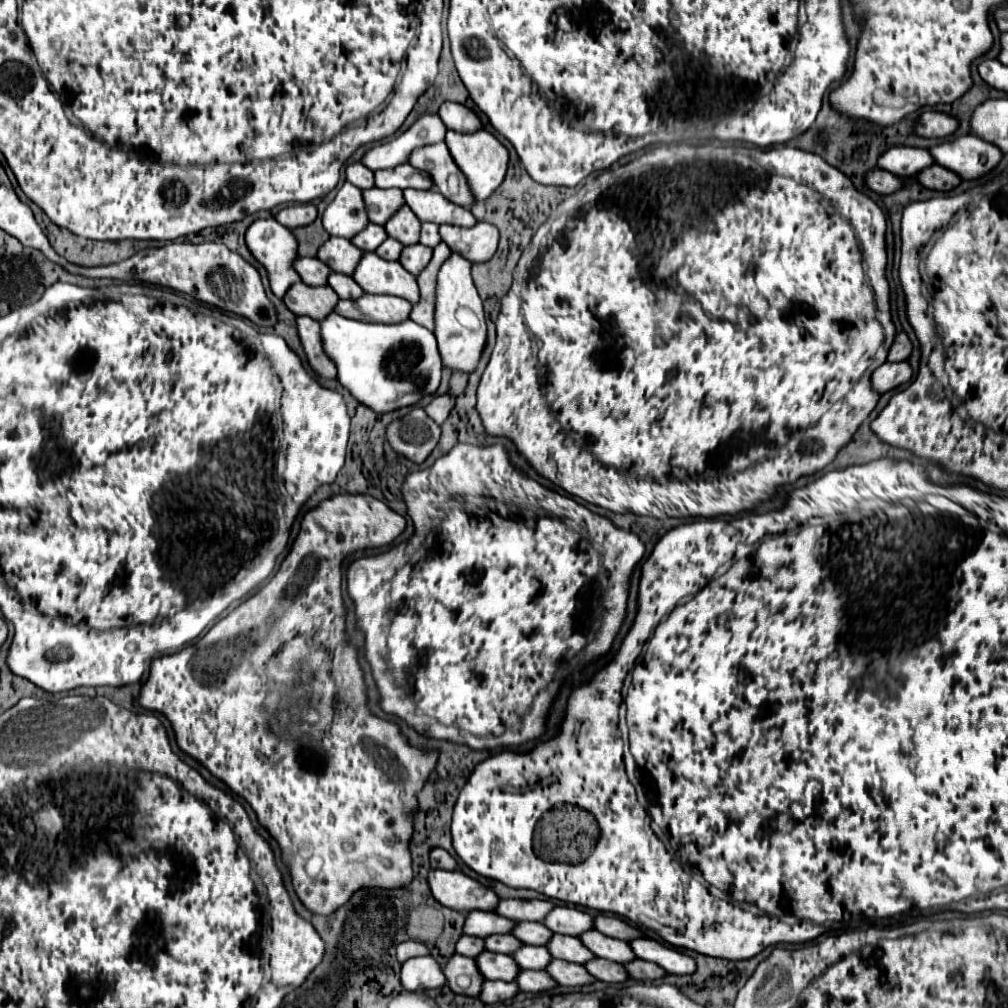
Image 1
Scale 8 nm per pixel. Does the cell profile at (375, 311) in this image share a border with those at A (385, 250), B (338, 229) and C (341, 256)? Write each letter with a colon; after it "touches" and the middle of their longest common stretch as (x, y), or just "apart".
A: apart
B: apart
C: apart

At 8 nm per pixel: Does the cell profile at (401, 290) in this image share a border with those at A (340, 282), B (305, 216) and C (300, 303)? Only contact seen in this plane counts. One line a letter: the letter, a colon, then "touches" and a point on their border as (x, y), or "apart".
A: touches (358, 284)
B: apart
C: apart

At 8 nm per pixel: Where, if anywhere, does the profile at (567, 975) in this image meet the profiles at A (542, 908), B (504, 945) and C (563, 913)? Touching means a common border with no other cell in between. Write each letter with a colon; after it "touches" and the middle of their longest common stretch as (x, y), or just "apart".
A: apart
B: apart
C: apart

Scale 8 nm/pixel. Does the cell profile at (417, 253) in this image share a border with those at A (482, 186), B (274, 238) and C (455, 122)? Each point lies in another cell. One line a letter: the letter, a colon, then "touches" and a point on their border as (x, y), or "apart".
A: apart
B: apart
C: apart

